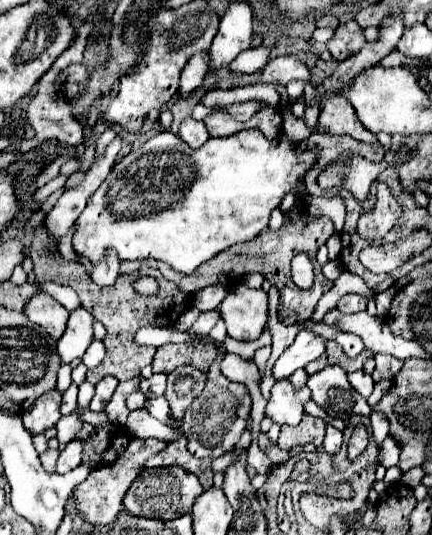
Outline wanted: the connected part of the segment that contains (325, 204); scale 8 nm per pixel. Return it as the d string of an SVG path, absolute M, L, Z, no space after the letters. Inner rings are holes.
M312 198L308 200L308 212L312 216L328 216L334 222L334 230L340 234L344 226L344 200L342 198Z

